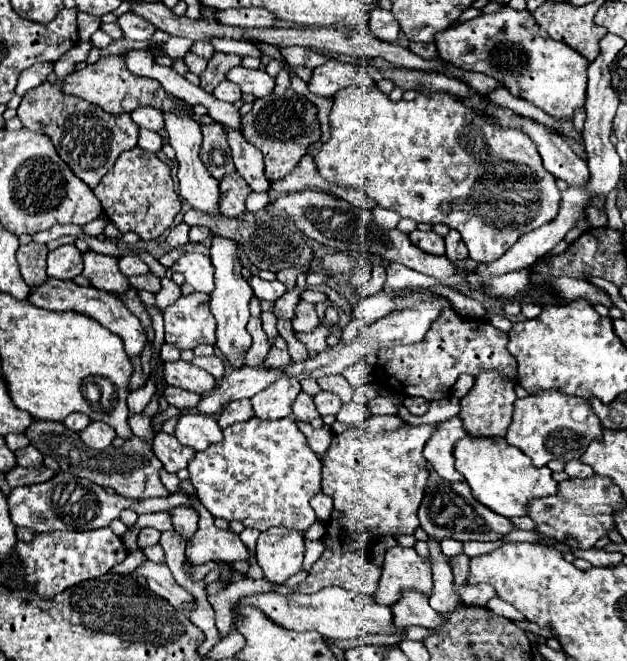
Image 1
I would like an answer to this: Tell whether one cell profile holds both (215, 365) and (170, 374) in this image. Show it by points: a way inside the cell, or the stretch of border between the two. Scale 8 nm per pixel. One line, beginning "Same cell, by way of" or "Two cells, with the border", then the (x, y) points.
Two cells, with the border (192, 363), (195, 366), (202, 368), (204, 371), (207, 371), (209, 374), (211, 374), (211, 376), (213, 376), (213, 378), (216, 378), (218, 381)

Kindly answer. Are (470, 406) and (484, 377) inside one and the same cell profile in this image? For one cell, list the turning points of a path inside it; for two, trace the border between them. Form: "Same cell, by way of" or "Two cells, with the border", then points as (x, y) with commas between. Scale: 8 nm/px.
Same cell, by way of (485, 395)

